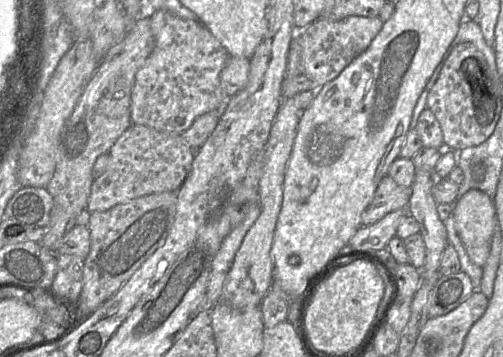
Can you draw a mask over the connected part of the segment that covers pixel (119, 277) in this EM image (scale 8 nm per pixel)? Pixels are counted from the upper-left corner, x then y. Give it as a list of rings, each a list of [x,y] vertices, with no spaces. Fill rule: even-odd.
[[[177,190],[152,193],[117,204],[106,211],[91,212],[87,226],[91,245],[84,259],[83,286],[77,308],[69,317],[64,337],[111,298],[165,243],[174,222],[177,196]]]

